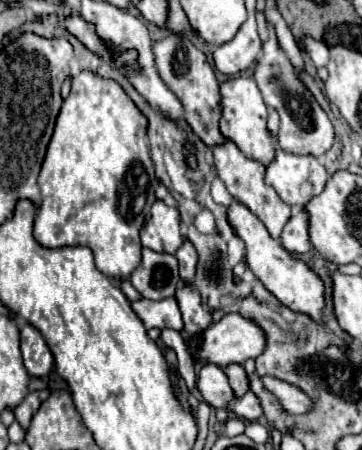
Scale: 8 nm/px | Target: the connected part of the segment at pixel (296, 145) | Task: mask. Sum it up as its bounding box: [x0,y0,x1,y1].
[254,33,334,155]

